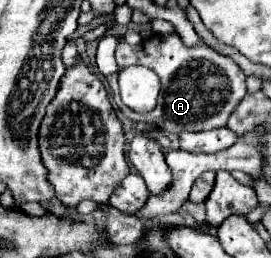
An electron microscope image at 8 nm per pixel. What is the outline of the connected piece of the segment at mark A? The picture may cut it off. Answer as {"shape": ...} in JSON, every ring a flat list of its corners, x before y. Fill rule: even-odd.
{"shape":[[176,32,166,34,166,36,154,34,142,40,142,44,138,46,126,44,120,36,116,38,118,38,118,48,116,48,118,68,148,66,160,76,160,82,162,82,158,106,148,114,138,114,122,104,120,94,118,94,118,74,108,76,114,102,134,122,156,124,164,132,174,132,174,134,222,128,226,126,226,118,230,118,230,114,234,112,234,108,246,94,246,78,240,66,232,58,214,52,206,44,188,48]]}

